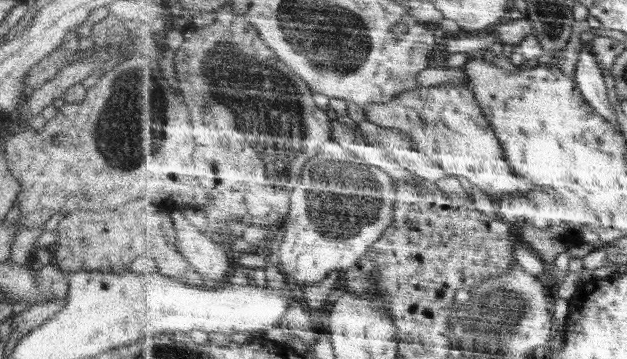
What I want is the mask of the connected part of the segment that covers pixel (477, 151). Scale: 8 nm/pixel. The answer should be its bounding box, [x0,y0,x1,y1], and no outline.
[367,82,538,195]

